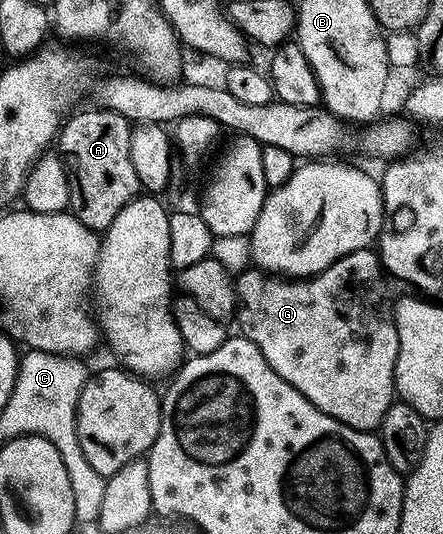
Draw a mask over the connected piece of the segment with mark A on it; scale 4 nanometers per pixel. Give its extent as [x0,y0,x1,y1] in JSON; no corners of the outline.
[56,110,140,233]

